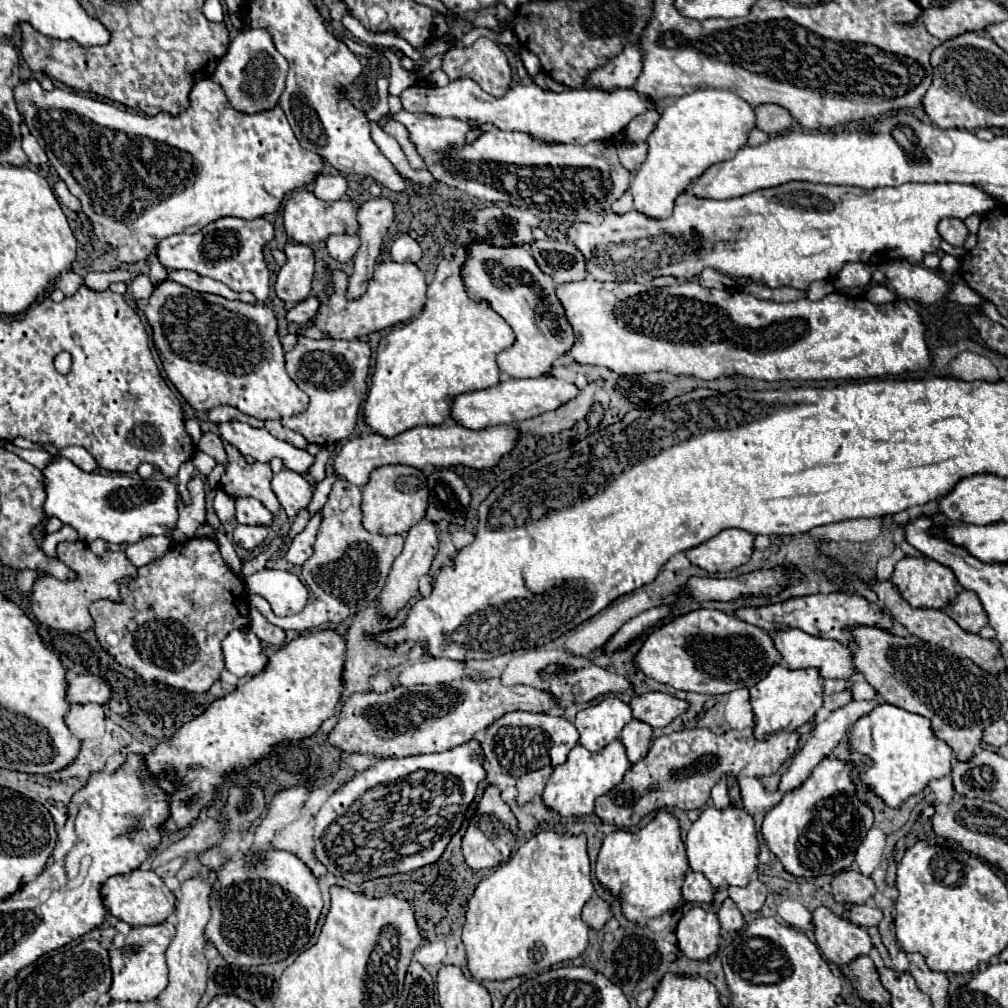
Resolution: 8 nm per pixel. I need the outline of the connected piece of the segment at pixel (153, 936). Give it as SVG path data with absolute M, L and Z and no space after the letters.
M171 921L159 925L141 925L133 927L127 935L119 933L113 939L109 949L113 985L109 989L111 1001L135 1001L145 1003L155 999L167 985L167 965L165 965L165 949L171 945L175 937L175 925Z

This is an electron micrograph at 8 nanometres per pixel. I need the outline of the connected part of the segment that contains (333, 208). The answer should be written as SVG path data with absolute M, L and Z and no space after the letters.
M299 189L287 199L285 209L283 209L283 221L285 221L287 237L303 245L325 241L329 235L335 235L335 233L357 233L359 231L357 205L353 201L343 201L343 199L333 201L333 203L321 201L307 189Z

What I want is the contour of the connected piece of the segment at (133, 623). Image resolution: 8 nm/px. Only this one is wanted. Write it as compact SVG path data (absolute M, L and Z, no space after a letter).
M191 539L173 547L163 559L141 567L137 579L121 581L121 597L123 603L95 601L89 607L95 621L93 631L101 647L107 649L107 653L111 653L123 667L137 671L145 681L159 681L183 691L209 691L225 669L221 641L233 629L245 629L249 625L249 595L245 581L225 565L215 541L211 539Z

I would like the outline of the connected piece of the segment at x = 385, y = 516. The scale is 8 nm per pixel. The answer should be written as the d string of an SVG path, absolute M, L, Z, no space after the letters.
M385 465L381 469L375 469L369 477L369 483L363 487L363 527L379 535L409 531L425 517L427 497L427 479L419 469L407 465Z

